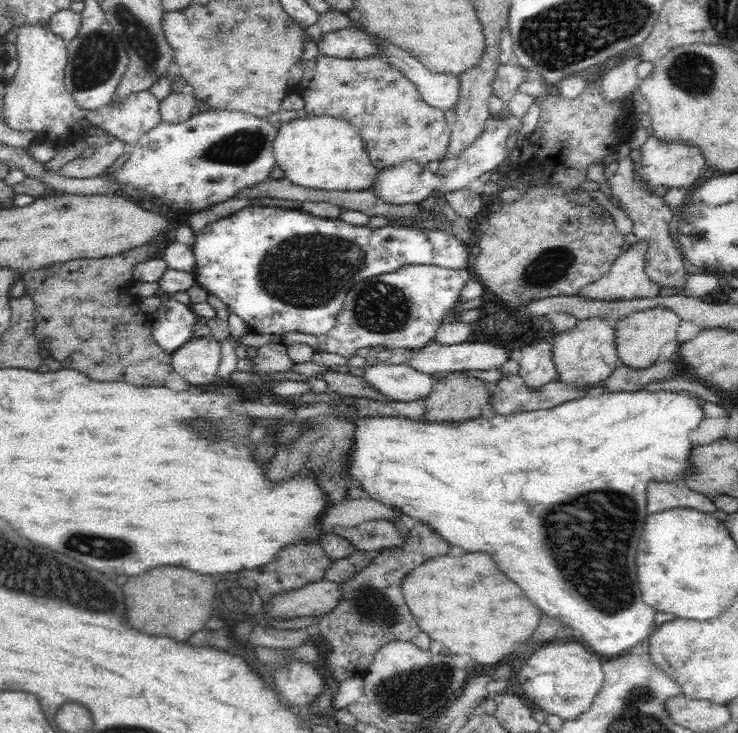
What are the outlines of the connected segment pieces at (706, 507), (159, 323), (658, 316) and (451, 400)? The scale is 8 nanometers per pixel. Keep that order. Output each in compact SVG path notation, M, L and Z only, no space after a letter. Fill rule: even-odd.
M682 480L654 482L646 488L646 510L648 510L648 514L678 506L698 509L707 513L713 513L717 510L709 498L686 488Z
M170 298L162 300L150 315L153 318L154 340L168 355L174 353L192 337L196 314L191 305Z
M665 307L639 311L638 314L617 321L613 324L613 335L619 364L636 370L652 366L656 363L661 348L675 339L679 321L677 314L672 310L666 310Z
M446 371L436 378L432 390L425 398L426 412L424 421L464 421L476 418L482 414L484 406L491 400L490 390L486 381L476 376L470 376L467 371Z

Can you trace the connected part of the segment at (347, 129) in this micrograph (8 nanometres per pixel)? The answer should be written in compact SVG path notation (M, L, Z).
M306 115L277 126L273 157L285 179L298 186L329 191L363 191L373 184L377 168L367 155L358 129L348 121Z

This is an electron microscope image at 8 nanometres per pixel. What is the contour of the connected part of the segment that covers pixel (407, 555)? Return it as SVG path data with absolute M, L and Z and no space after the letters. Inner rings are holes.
M418 522L408 529L400 548L379 549L378 556L358 574L339 584L342 598L336 601L334 609L322 614L313 628L313 633L328 644L318 648L324 660L324 670L337 683L348 678L362 677L373 661L373 654L390 641L411 642L422 650L428 649L430 639L422 633L402 595L402 580L420 566L424 560L446 556L448 544L427 524Z

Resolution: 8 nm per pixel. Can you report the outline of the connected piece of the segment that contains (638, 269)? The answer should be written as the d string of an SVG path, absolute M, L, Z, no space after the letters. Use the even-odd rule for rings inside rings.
M640 239L629 251L618 255L602 278L586 285L575 295L584 300L622 302L662 294L662 288L646 278L645 250L645 242Z

